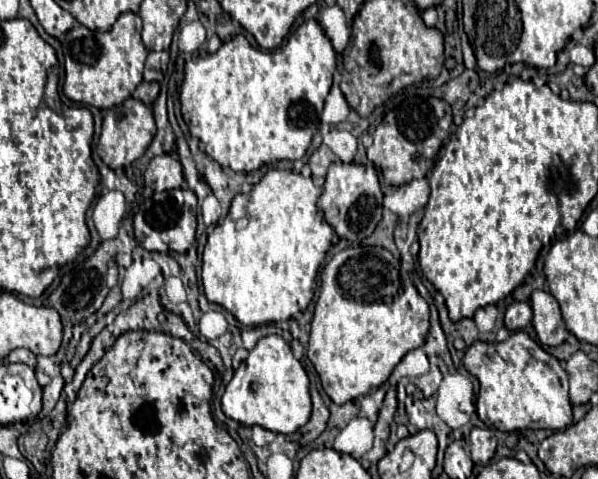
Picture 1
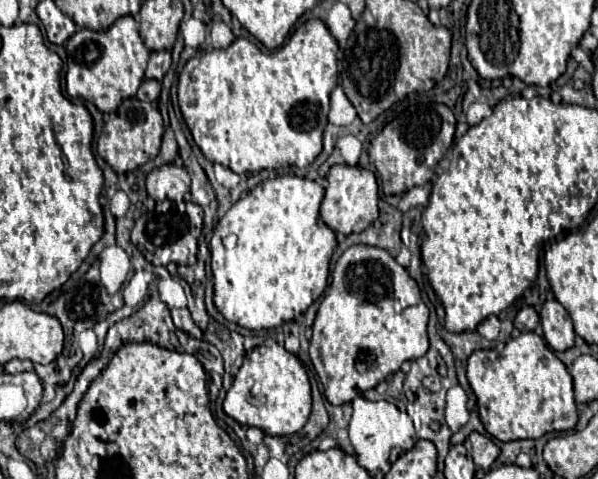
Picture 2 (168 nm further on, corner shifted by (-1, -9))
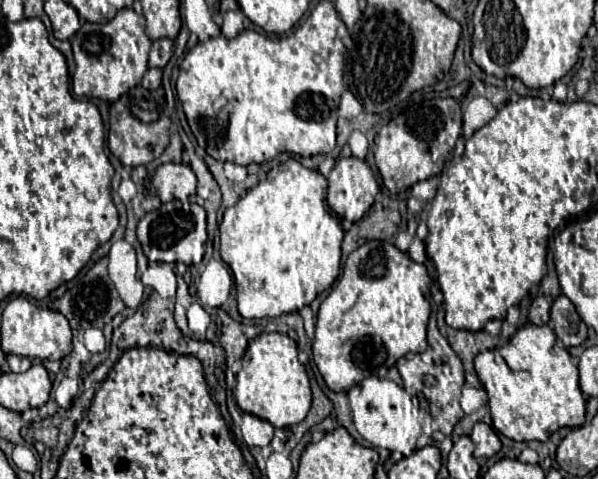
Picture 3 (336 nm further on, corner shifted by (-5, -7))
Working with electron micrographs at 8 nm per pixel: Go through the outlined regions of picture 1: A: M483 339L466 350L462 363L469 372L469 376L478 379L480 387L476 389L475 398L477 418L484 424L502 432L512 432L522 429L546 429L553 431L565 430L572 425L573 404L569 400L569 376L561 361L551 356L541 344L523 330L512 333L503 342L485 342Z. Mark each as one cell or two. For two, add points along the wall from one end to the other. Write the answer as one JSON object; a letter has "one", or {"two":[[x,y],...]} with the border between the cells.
{"A":"one"}

